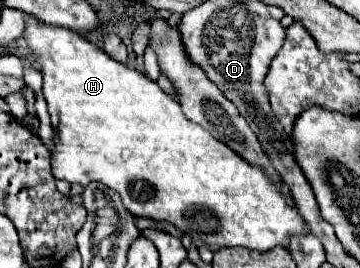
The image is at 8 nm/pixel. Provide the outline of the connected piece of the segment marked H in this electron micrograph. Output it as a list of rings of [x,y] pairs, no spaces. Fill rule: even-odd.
[[[25,16],[23,36],[43,70],[43,94],[53,128],[51,174],[57,180],[83,186],[89,182],[103,182],[121,196],[125,210],[133,216],[171,222],[197,244],[245,246],[265,252],[273,246],[287,246],[291,236],[301,234],[305,226],[303,218],[295,206],[287,204],[287,198],[269,182],[265,172],[243,162],[229,146],[185,118],[181,104],[143,72],[109,58],[109,54],[81,34],[47,26],[33,16]]]

